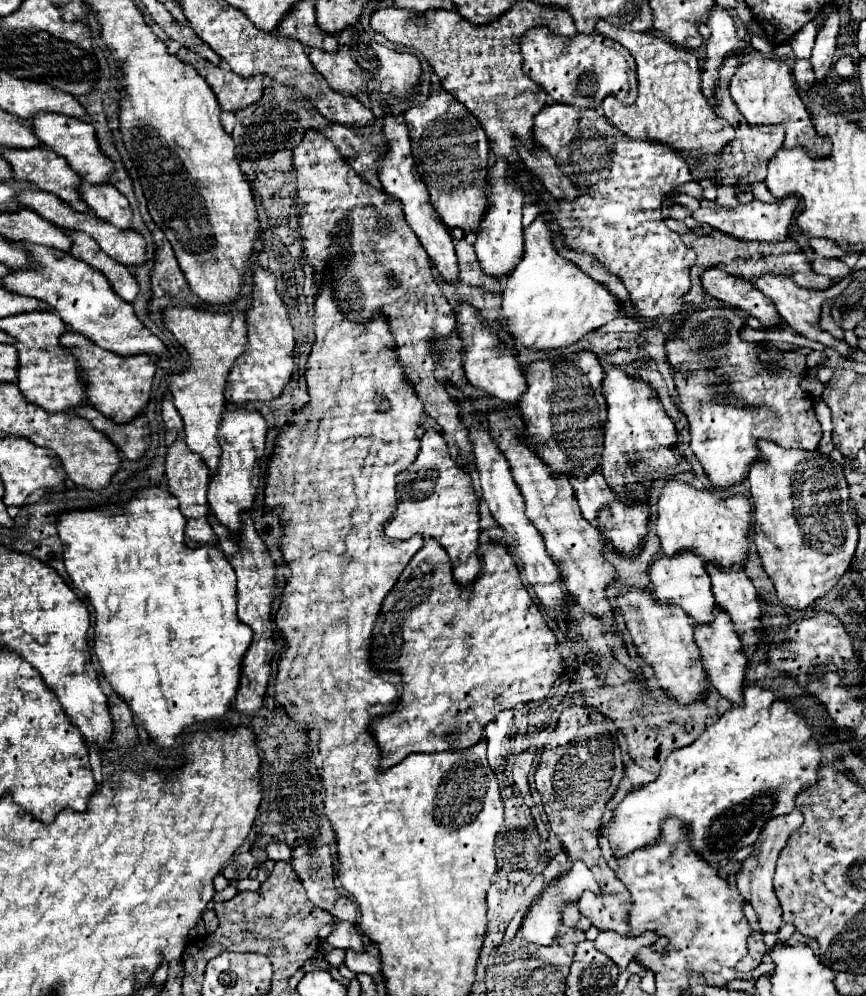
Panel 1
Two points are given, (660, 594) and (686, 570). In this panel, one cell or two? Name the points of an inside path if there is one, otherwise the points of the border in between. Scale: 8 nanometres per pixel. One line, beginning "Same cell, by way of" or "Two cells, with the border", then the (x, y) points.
Same cell, by way of (676, 581)

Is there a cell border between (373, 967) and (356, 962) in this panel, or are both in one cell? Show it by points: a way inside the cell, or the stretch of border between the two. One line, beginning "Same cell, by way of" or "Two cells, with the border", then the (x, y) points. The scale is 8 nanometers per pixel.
Same cell, by way of (365, 965)

